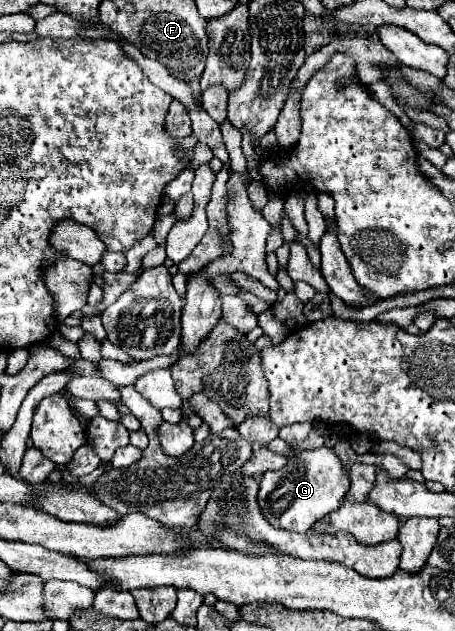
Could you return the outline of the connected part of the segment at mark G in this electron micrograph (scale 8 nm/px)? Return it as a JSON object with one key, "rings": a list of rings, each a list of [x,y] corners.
{"rings":[[[321,447],[315,451],[299,451],[295,453],[295,457],[291,457],[291,461],[287,461],[283,469],[267,471],[261,477],[257,503],[261,505],[263,517],[271,521],[273,527],[307,533],[319,517],[335,511],[341,505],[347,489],[349,477],[341,467],[339,457],[333,449]]]}

